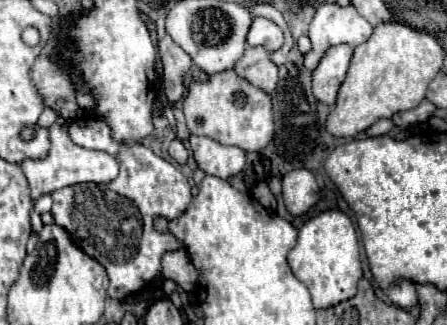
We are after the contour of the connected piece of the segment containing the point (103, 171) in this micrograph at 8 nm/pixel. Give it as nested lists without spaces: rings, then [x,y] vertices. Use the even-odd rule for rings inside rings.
[[[59,118],[51,128],[51,152],[45,160],[23,160],[21,168],[27,176],[29,182],[29,190],[31,190],[31,202],[35,204],[39,196],[51,194],[63,186],[71,186],[71,184],[83,184],[83,182],[93,182],[93,184],[107,184],[113,182],[117,178],[119,172],[119,164],[115,162],[113,156],[107,156],[107,152],[97,152],[97,150],[85,150],[79,148],[75,144],[71,144],[71,140],[67,140],[67,132],[63,132],[63,128],[67,128],[67,120]]]

